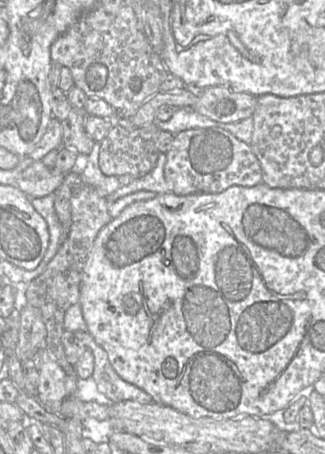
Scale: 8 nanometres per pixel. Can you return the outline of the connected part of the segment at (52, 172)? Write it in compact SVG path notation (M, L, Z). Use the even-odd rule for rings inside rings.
M33 161L16 181L16 186L30 199L53 194L63 183L65 175L55 167L50 168L42 161Z

